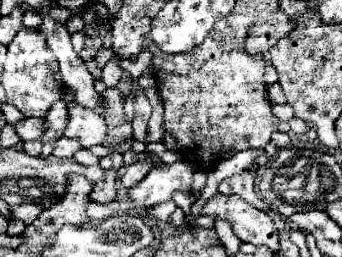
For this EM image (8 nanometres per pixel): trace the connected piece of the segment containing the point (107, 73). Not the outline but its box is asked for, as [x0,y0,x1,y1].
[102,59,122,87]

